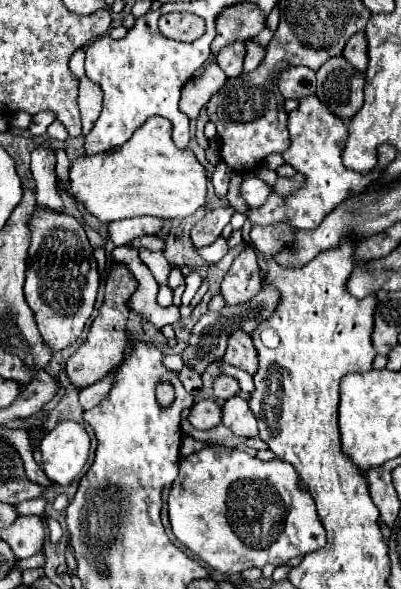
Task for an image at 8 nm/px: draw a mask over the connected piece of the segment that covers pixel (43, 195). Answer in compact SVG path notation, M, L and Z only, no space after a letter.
M44 143L32 151L30 171L36 181L36 201L38 205L46 205L50 209L62 211L62 199L56 191L56 153L54 149Z

